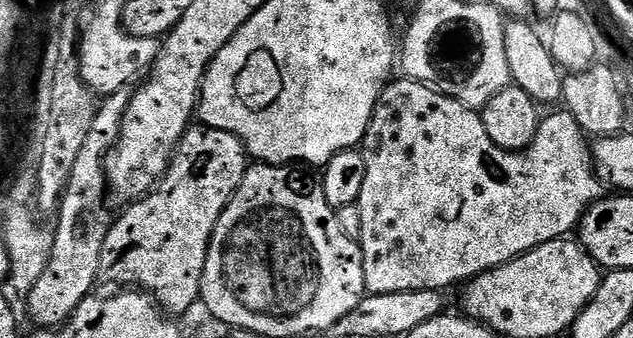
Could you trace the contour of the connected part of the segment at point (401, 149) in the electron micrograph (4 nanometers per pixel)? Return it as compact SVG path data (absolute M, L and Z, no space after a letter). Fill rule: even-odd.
M406 77L398 79L396 78L383 88L373 117L369 121L369 129L361 144L365 157L365 186L361 189L361 197L357 204L361 209L361 237L358 242L363 248L363 268L370 294L380 295L417 289L443 291L450 283L466 284L467 280L474 279L475 276L494 267L505 265L511 259L525 254L526 251L532 251L537 245L545 245L545 241L570 236L578 228L583 214L604 194L604 184L595 174L592 144L581 129L581 125L577 125L577 121L565 109L555 109L559 111L553 112L552 115L544 114L540 118L537 137L533 137L533 141L525 150L506 151L493 145L489 133L485 133L483 116L478 110L466 107L451 95L436 91L425 83L418 83L416 79Z

